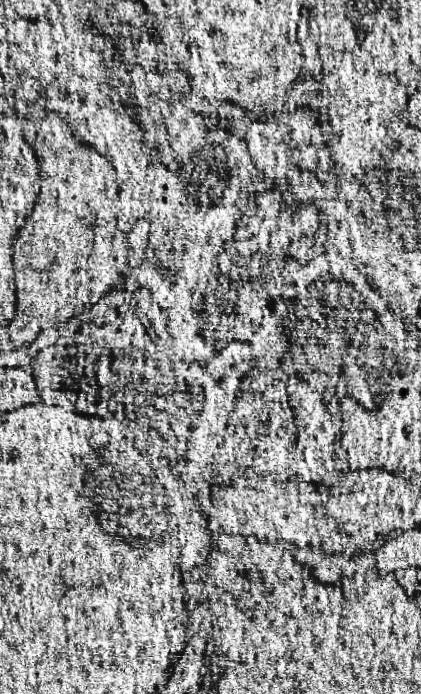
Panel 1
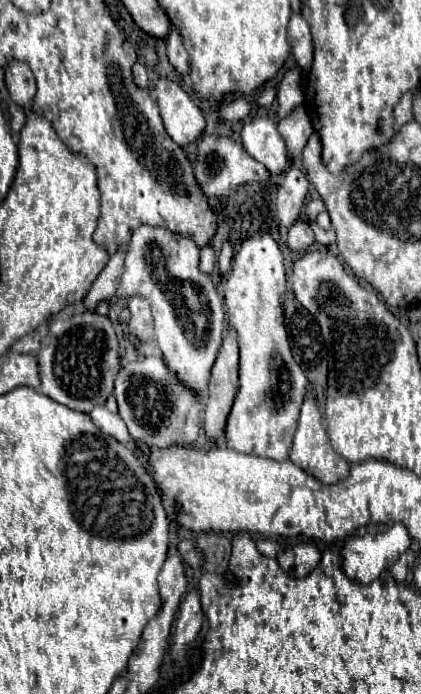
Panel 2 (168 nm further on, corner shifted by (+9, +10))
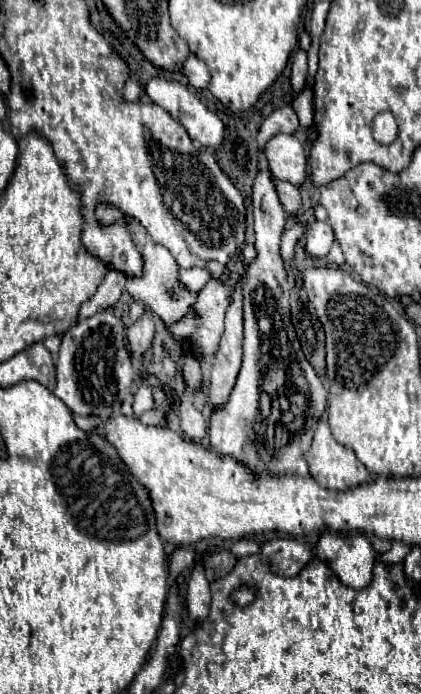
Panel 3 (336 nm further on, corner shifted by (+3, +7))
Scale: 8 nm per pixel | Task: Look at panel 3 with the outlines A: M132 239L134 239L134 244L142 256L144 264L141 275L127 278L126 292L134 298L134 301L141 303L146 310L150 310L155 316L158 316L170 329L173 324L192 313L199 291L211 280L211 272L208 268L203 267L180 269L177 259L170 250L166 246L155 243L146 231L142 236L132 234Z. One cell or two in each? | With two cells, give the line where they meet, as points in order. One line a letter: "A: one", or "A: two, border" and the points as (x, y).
A: two, border (179, 268), (179, 280), (190, 289), (198, 292)

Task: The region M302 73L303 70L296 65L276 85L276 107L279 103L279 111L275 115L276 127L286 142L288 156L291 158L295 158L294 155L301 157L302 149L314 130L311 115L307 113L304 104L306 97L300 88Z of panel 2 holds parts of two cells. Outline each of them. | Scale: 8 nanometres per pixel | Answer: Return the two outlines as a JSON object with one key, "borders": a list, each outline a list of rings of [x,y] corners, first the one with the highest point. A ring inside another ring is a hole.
{"borders":[[[[296,65],[292,69],[289,69],[285,73],[285,77],[280,81],[280,84],[276,85],[278,88],[276,107],[279,103],[279,111],[277,111],[275,117],[287,117],[293,109],[298,108],[298,105],[304,104],[306,97],[300,88],[302,73],[303,70],[300,69],[300,66]]],[[[305,104],[298,105],[287,117],[275,119],[277,130],[284,138],[291,158],[295,158],[294,155],[301,157],[302,149],[314,130],[311,115],[306,108]]]]}

